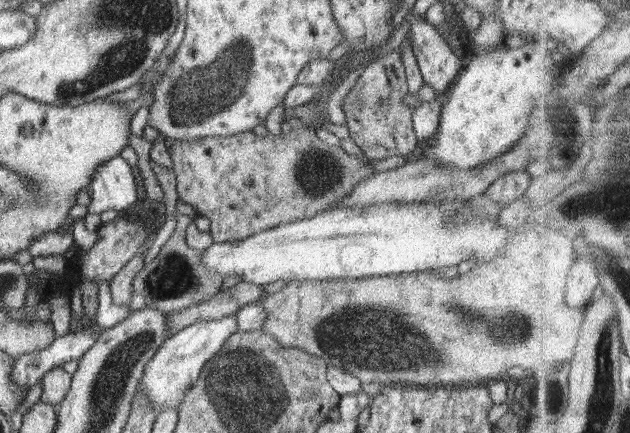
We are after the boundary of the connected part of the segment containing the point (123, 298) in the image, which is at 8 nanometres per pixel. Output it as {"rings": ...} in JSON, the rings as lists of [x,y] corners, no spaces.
{"rings":[[[148,239],[145,246],[141,247],[135,257],[129,260],[129,263],[123,269],[119,269],[119,273],[111,280],[110,294],[115,305],[123,307],[123,305],[130,304],[133,296],[133,280],[135,280],[137,274],[141,273],[141,269],[145,267],[144,260],[152,243],[153,240]]]}

